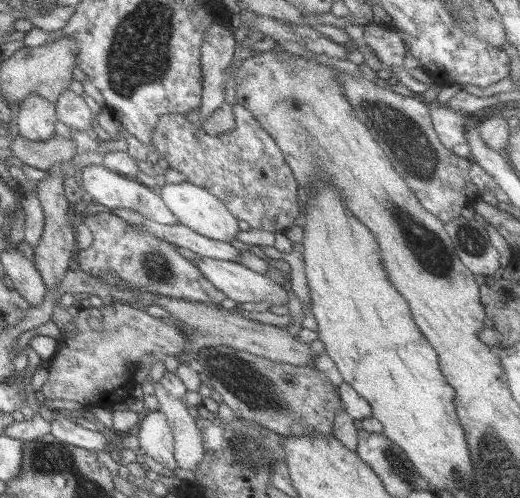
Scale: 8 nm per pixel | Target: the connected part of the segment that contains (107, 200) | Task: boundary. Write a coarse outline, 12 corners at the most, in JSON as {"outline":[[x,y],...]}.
{"outline":[[105,169],[76,178],[84,197],[157,224],[178,222],[157,191]]}

